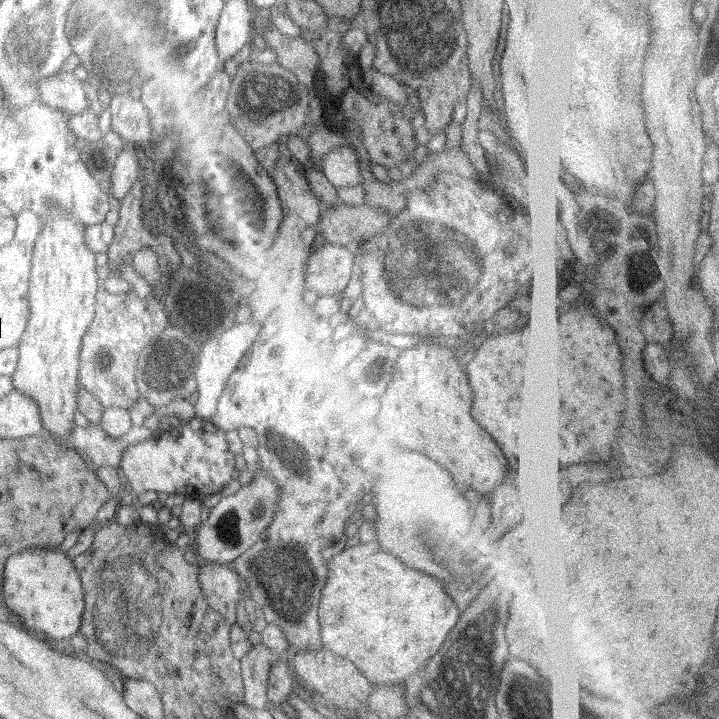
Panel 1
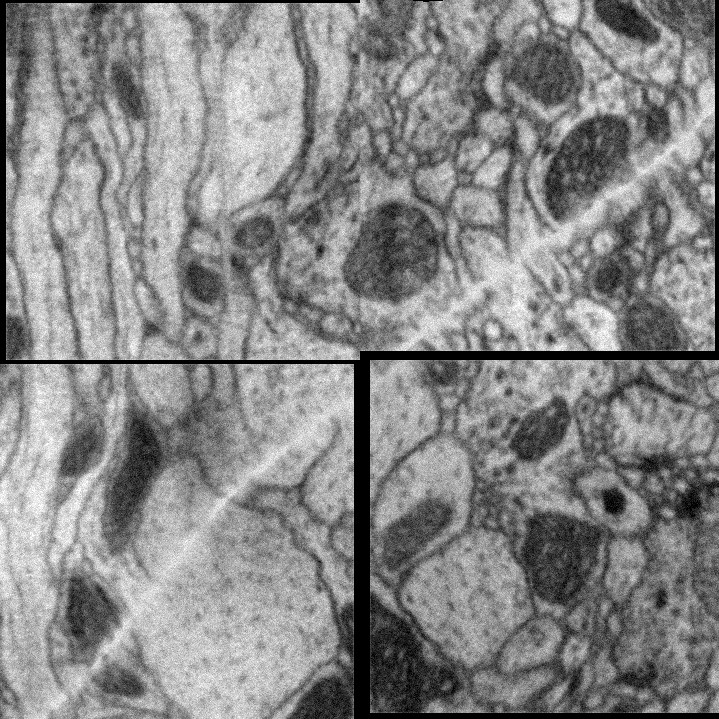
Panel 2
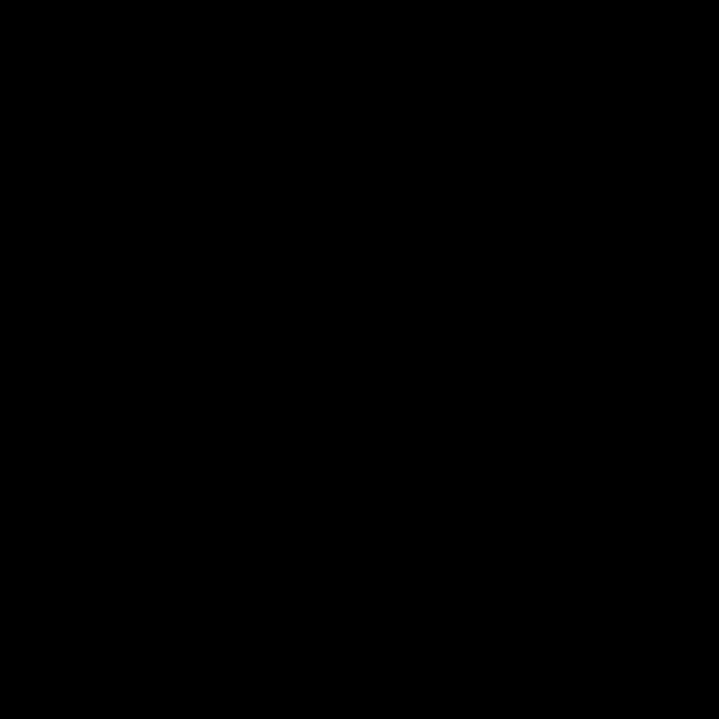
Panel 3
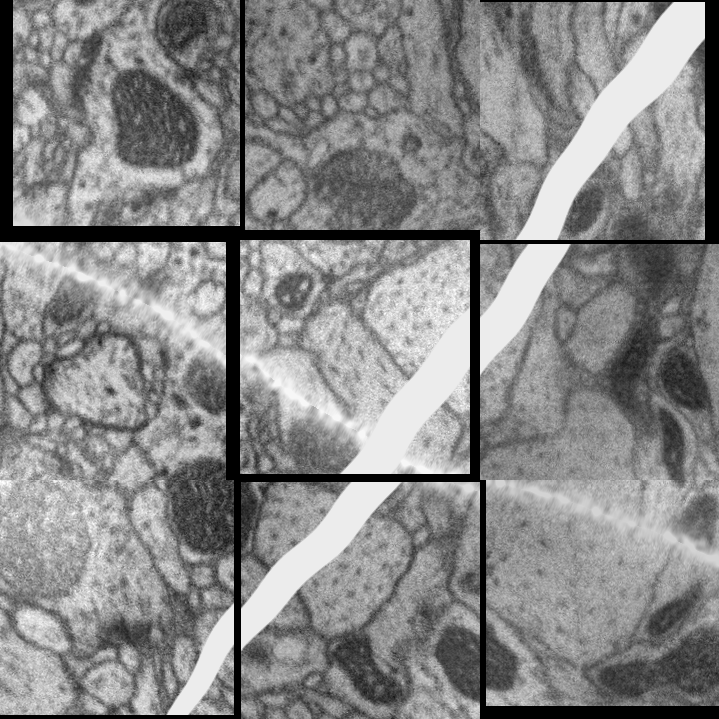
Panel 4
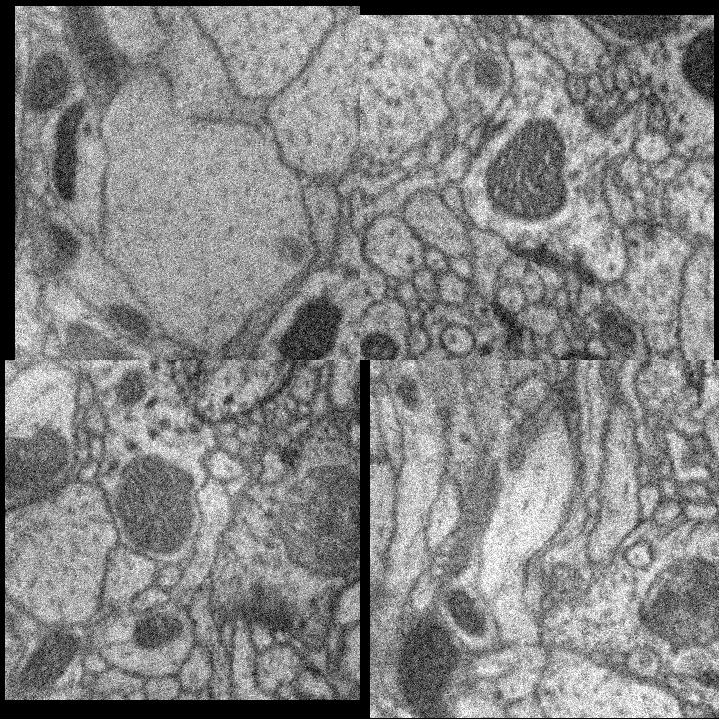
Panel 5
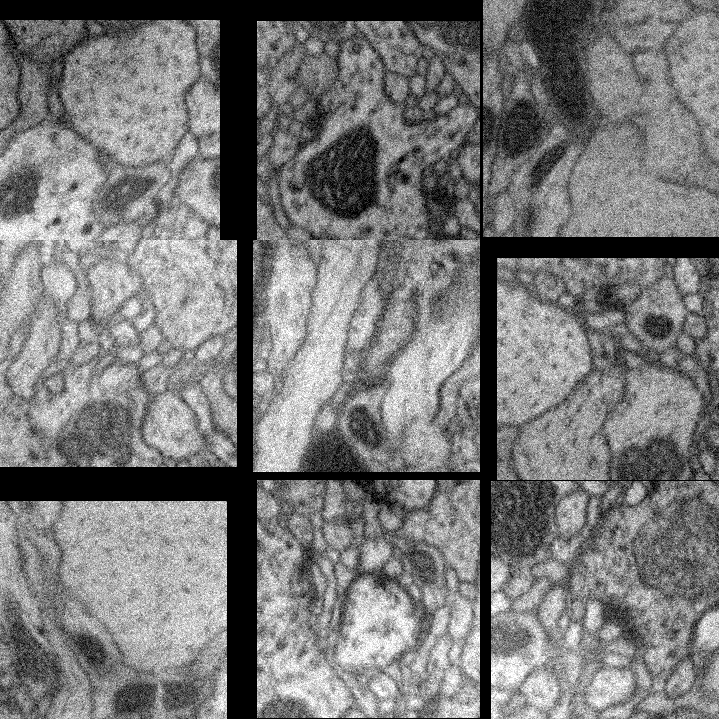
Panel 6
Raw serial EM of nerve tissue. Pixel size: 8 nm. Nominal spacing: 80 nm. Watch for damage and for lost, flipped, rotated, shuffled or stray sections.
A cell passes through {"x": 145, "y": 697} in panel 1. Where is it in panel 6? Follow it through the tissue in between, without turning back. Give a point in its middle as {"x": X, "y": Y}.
{"x": 717, "y": 626}

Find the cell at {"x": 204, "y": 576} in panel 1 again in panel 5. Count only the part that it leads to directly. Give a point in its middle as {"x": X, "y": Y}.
{"x": 216, "y": 509}

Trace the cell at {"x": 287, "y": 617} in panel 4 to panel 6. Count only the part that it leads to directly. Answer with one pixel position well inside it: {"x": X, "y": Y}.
{"x": 208, "y": 113}

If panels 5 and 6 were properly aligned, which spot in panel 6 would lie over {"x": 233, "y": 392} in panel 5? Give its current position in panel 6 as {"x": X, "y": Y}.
{"x": 368, "y": 647}

